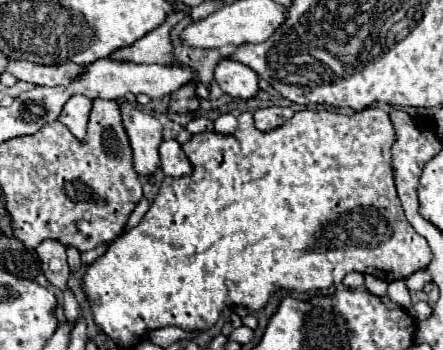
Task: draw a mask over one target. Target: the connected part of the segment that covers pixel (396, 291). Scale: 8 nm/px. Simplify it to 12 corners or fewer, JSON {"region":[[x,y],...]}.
{"region":[[390,281],[388,299],[410,309],[410,293],[404,281]]}

